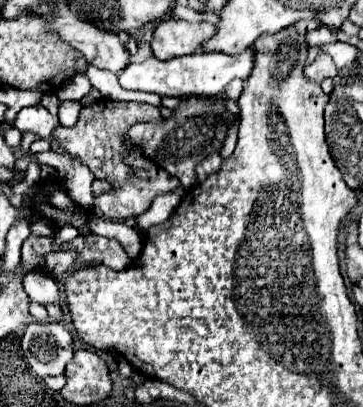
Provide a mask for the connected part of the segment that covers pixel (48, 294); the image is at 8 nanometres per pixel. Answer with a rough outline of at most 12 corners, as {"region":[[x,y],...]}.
{"region":[[29,271],[23,289],[41,305],[59,301],[59,289],[45,271]]}

